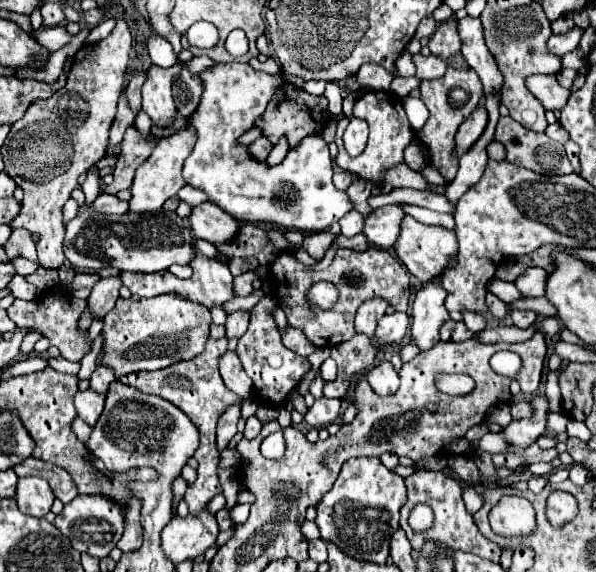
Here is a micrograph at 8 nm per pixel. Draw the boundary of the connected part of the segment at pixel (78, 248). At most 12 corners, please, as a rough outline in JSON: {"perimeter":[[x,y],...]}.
{"perimeter":[[175,211],[67,223],[77,271],[155,273],[191,265],[189,227]]}

